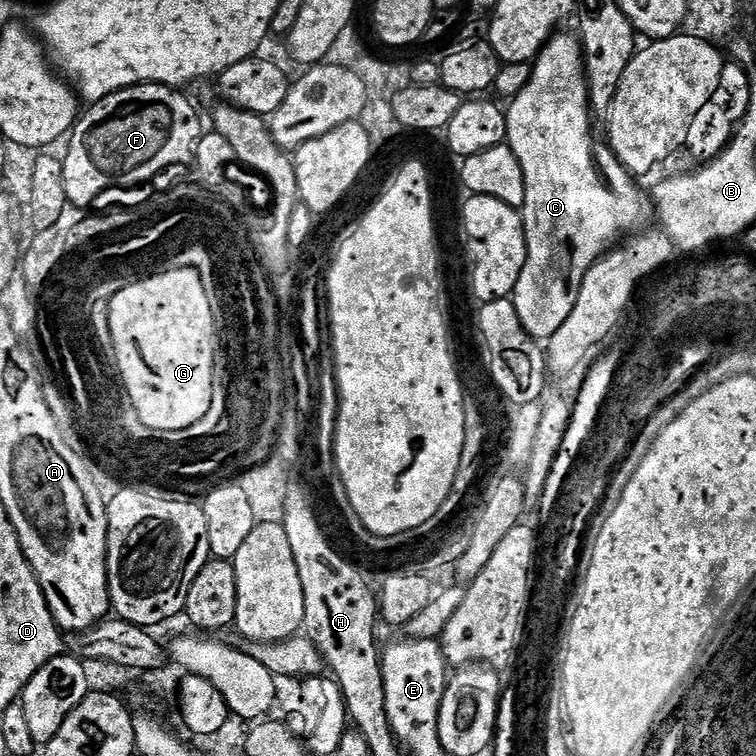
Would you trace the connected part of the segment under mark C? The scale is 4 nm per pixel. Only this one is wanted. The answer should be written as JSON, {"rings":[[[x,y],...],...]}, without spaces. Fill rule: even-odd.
{"rings":[[[553,35],[548,44],[536,57],[532,64],[532,77],[526,82],[526,86],[507,105],[506,115],[508,117],[508,139],[506,141],[508,149],[518,160],[525,178],[525,202],[522,207],[524,217],[524,233],[526,234],[526,266],[522,266],[522,274],[516,283],[514,293],[514,303],[518,310],[518,318],[522,326],[528,331],[532,339],[537,342],[547,342],[560,326],[562,322],[569,318],[570,312],[574,310],[575,300],[578,298],[579,288],[582,286],[583,276],[597,260],[604,256],[613,246],[619,245],[629,234],[635,233],[636,227],[640,224],[640,219],[644,216],[644,196],[640,193],[637,181],[633,173],[626,167],[624,161],[616,157],[607,143],[598,141],[592,137],[592,123],[594,117],[588,107],[588,81],[584,75],[584,65],[582,63],[582,49],[580,41],[575,35],[560,36]]]}

